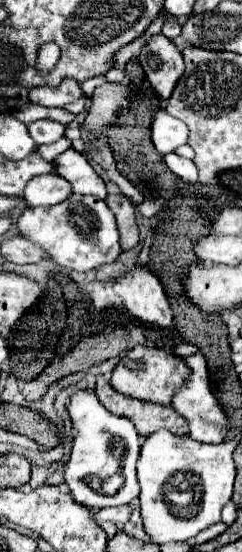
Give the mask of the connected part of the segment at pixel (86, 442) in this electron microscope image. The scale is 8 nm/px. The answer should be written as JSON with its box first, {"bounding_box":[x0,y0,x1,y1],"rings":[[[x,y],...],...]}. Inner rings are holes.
{"bounding_box":[65,391,139,511],"rings":[[[79,391],[71,397],[69,403],[69,415],[73,421],[73,427],[77,431],[75,441],[73,441],[73,451],[69,457],[69,463],[65,465],[65,483],[71,489],[71,495],[77,503],[99,511],[103,507],[119,507],[119,505],[131,505],[137,495],[139,495],[139,483],[135,475],[135,461],[139,455],[139,437],[133,427],[133,423],[125,417],[111,415],[97,399],[93,391]],[[117,445],[117,447],[115,447]],[[115,451],[115,461],[119,465],[119,471],[125,477],[123,487],[115,495],[105,495],[97,487],[101,487],[101,477],[99,473],[105,469],[109,463],[111,455]]]}

